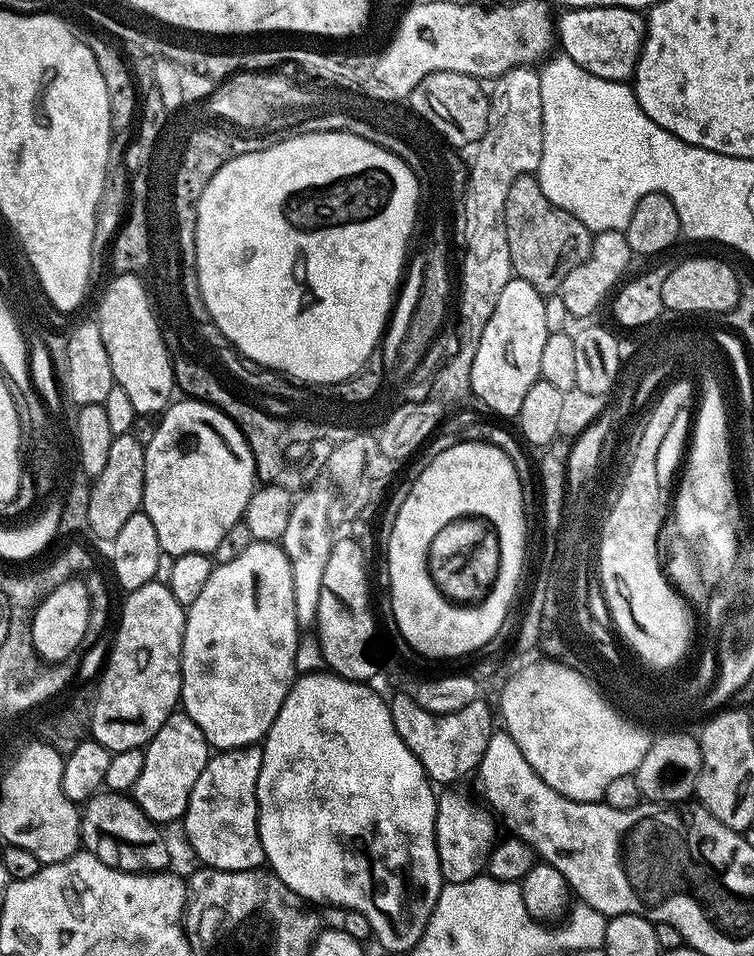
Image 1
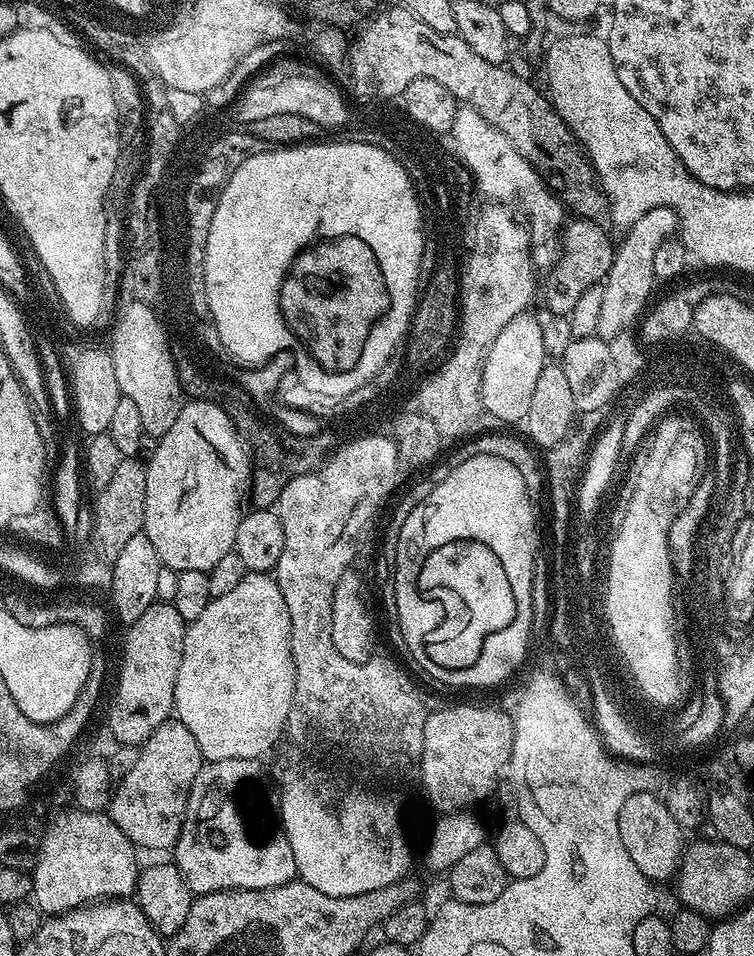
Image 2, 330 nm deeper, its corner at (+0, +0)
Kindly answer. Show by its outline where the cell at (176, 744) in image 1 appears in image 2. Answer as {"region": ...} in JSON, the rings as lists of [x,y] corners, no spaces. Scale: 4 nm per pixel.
{"region":[[[175,718],[164,720],[139,749],[134,770],[115,785],[110,815],[118,830],[122,830],[137,849],[164,852],[168,848],[169,851],[176,847],[184,812],[188,809],[188,795],[206,761],[198,750],[198,742],[194,742],[194,734]]]}

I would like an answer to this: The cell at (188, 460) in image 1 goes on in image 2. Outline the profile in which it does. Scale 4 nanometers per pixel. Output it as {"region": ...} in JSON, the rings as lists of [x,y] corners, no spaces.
{"region":[[[189,399],[178,414],[178,422],[155,441],[156,449],[146,460],[146,510],[144,531],[150,538],[158,558],[165,568],[176,572],[202,570],[209,572],[214,562],[220,561],[236,546],[238,522],[242,515],[240,503],[245,502],[254,476],[254,465],[249,449],[232,420],[224,413],[219,403],[210,400]]]}

